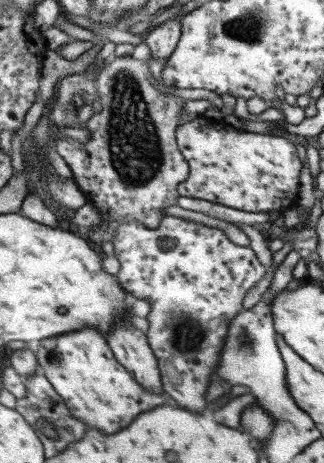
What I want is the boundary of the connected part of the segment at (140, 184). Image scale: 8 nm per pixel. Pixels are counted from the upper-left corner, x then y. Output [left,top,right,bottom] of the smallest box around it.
[56,56,189,244]

